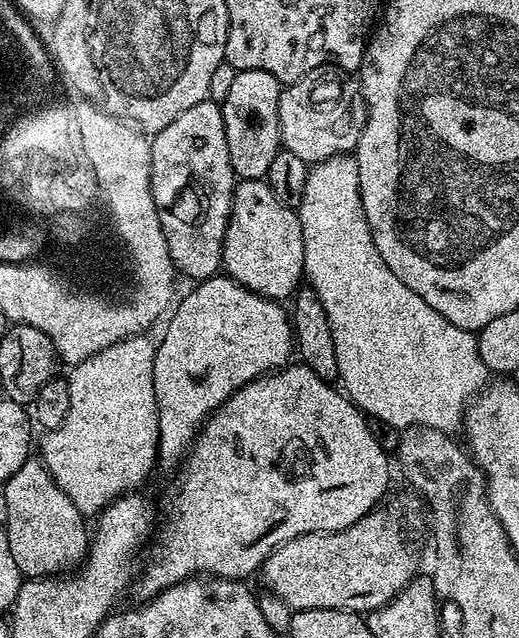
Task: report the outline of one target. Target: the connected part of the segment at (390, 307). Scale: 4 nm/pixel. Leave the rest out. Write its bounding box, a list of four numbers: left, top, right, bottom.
[296,155,491,435]

